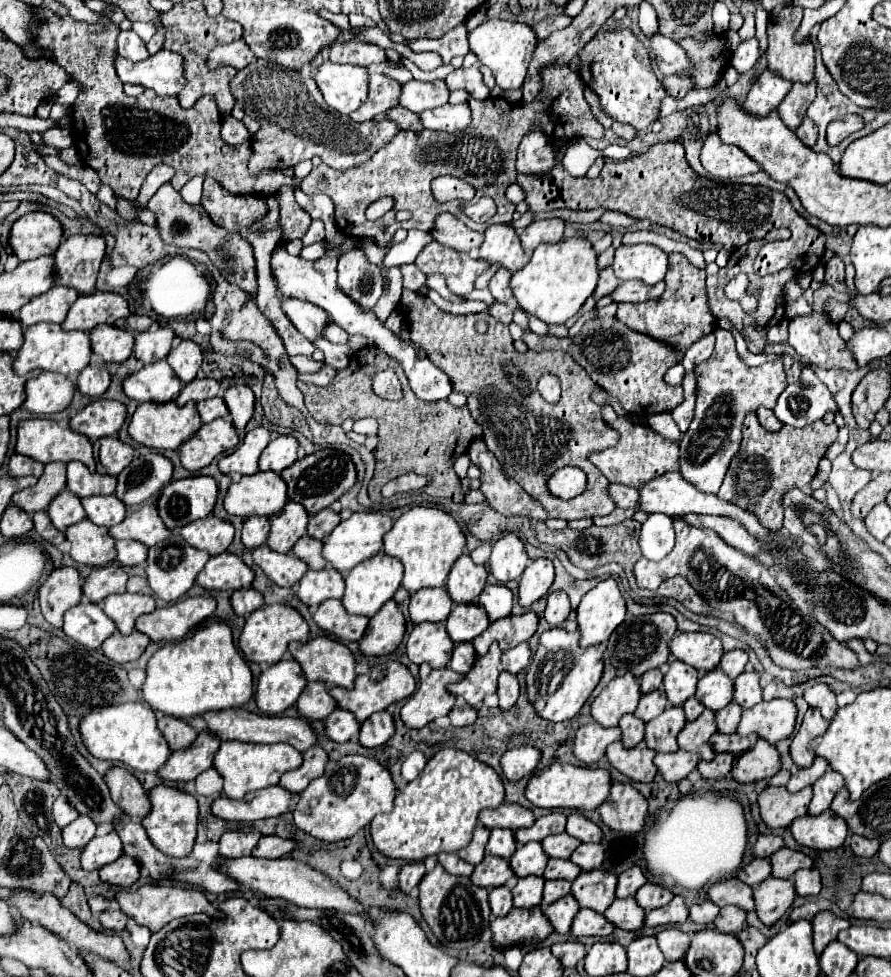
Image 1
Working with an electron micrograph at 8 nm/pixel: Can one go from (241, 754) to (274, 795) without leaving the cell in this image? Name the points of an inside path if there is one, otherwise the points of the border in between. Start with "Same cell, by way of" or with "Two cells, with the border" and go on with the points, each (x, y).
Two cells, with the border (222, 795), (225, 795), (227, 798), (241, 799), (243, 796), (247, 795), (247, 792), (268, 788), (269, 786), (279, 785)

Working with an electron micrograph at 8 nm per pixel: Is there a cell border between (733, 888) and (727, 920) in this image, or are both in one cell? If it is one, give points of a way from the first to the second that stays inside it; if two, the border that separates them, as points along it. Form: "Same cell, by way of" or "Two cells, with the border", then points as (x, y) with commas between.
Two cells, with the border (722, 909), (725, 906), (733, 905), (742, 908), (743, 910), (745, 910), (746, 913)

